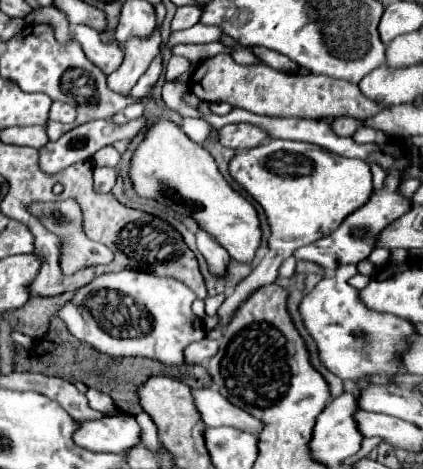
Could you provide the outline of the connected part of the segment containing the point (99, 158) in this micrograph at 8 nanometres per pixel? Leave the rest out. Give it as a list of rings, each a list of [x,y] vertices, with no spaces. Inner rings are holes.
[[[106,146],[106,148],[102,148],[102,150],[98,150],[98,152],[94,154],[92,164],[94,164],[94,168],[102,168],[102,166],[114,168],[114,166],[118,164],[118,160],[120,160],[120,154],[118,154],[114,148]]]

